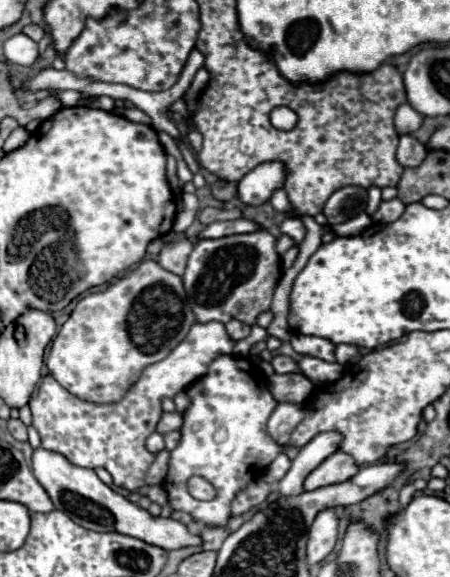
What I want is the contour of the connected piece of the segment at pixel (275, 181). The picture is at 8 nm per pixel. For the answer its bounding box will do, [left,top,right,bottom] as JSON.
[238,161,286,205]

